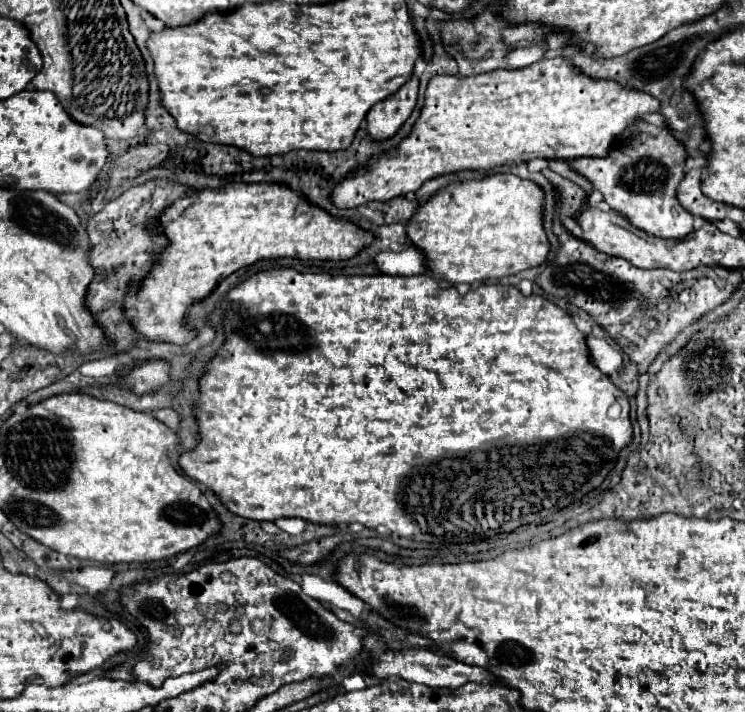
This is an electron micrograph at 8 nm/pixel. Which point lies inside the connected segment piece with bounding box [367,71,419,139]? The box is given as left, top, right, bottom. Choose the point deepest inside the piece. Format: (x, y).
(385, 118)

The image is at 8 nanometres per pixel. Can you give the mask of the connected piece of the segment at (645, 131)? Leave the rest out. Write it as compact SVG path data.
M643 121L633 123L633 127L629 127L625 139L621 143L617 143L613 147L613 151L609 151L607 157L595 159L595 157L581 157L575 159L571 163L571 169L577 171L579 175L583 175L595 191L603 193L603 201L619 215L623 215L625 219L629 219L633 223L633 227L647 231L649 235L655 237L663 237L663 239L681 239L683 235L689 235L693 231L693 215L687 213L677 197L675 191L681 183L683 177L683 165L685 165L685 149L683 145L671 135L671 131L667 131L665 127L655 127Z

